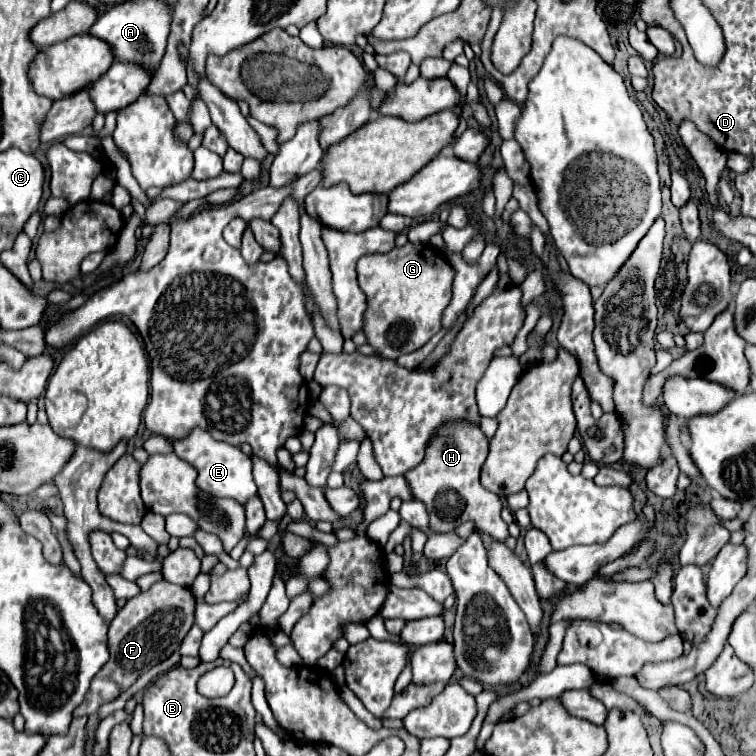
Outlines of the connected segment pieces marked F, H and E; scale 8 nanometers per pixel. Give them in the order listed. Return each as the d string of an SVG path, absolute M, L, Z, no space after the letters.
M164 579L154 583L146 593L128 599L128 603L118 611L108 629L110 659L92 681L84 703L76 709L76 717L92 715L102 705L116 701L126 689L136 683L142 673L168 659L180 647L186 633L192 629L194 611L196 597L192 595L192 591L188 587L172 585Z
M444 427L444 431L432 439L432 447L428 447L424 463L408 471L406 479L412 485L412 495L426 503L432 529L436 533L448 533L466 521L474 521L480 531L490 533L498 541L506 541L510 537L508 525L500 517L500 497L484 489L480 483L480 471L486 457L488 441L478 427Z
M192 429L188 437L184 439L170 439L174 453L184 459L190 461L190 465L198 471L198 479L196 479L196 487L212 493L214 497L230 497L236 499L238 503L246 503L252 495L256 495L256 483L252 479L252 461L248 455L242 453L242 449L232 447L224 441L216 441L212 439L212 435L208 435L208 431L204 429Z

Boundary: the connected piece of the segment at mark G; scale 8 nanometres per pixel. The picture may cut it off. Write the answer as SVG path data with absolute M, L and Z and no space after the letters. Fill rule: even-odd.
M406 243L392 253L366 255L358 263L358 283L368 299L364 333L380 357L398 359L426 345L442 327L442 315L452 301L452 265L424 243Z

